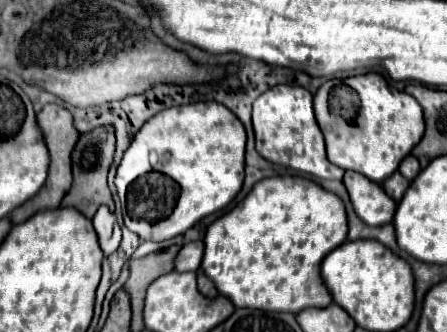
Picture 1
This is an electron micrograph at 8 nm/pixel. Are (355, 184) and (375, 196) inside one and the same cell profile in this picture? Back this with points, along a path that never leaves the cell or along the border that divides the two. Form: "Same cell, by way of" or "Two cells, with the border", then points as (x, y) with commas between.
Same cell, by way of (375, 193)

